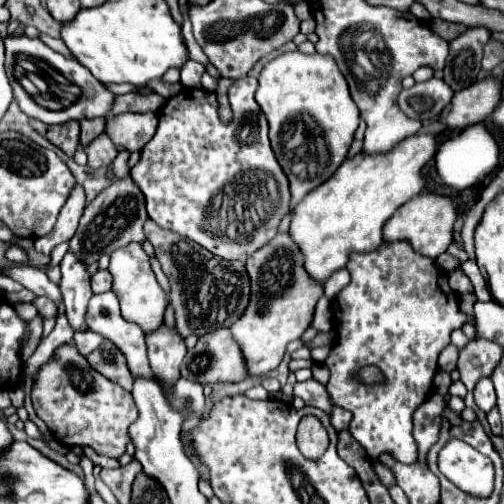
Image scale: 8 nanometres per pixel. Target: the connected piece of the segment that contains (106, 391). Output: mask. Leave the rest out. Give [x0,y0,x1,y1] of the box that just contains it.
[30,343,138,459]

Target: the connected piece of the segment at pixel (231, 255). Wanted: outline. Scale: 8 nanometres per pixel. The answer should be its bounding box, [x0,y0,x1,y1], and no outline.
[130,75,290,261]

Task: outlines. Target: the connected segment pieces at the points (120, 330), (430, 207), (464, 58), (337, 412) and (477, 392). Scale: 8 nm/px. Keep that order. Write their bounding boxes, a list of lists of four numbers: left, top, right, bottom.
[[86,291,154,377],[384,193,458,259],[444,27,492,91],[330,407,350,429],[474,377,496,413]]

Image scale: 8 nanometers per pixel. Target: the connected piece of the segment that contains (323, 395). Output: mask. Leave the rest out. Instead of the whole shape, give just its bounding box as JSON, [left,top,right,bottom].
[294,379,332,413]

